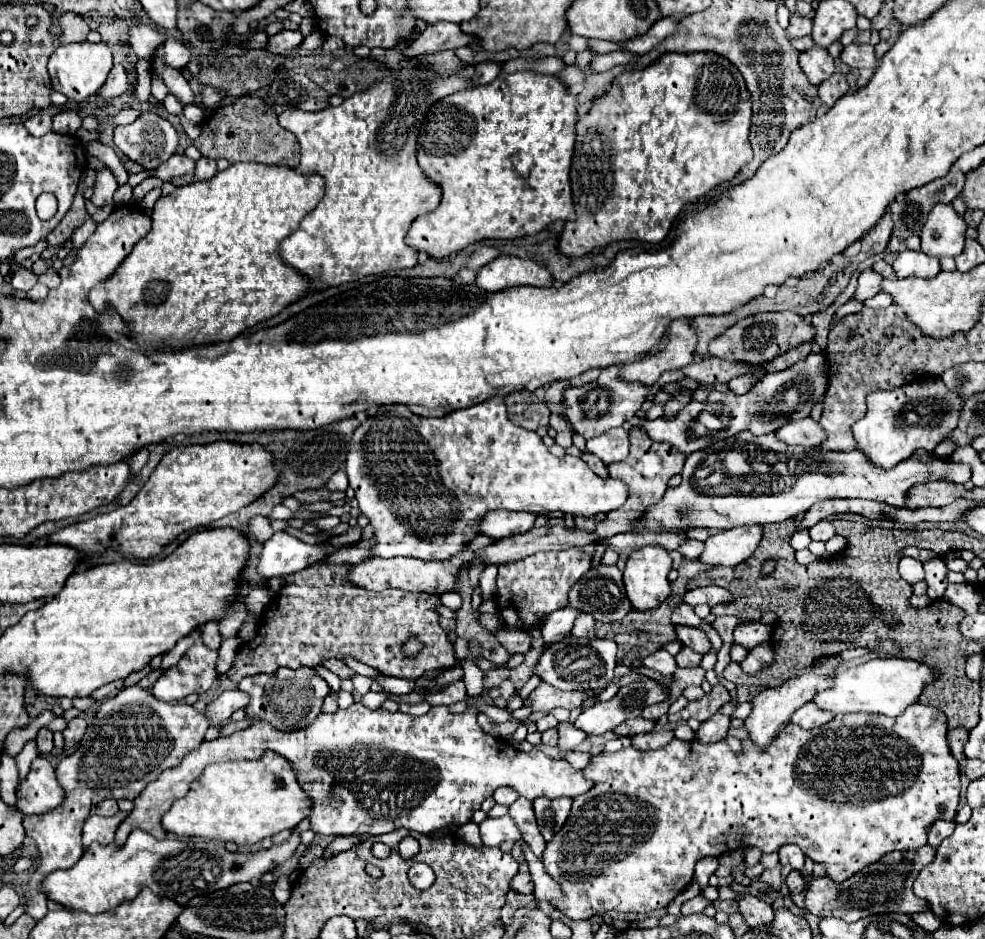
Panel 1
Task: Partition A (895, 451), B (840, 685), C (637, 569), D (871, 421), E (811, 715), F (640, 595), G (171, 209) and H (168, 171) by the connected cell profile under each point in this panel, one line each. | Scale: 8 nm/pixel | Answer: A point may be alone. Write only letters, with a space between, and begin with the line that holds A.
A D
B
C F
E
G
H

